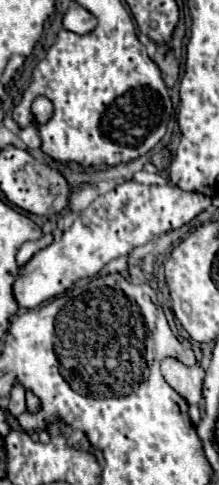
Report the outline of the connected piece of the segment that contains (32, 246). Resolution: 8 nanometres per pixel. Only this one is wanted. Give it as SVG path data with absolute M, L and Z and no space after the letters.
M46 233L46 235L42 235L38 241L26 241L22 247L20 247L20 251L18 251L18 255L16 255L16 261L18 261L18 265L24 265L36 251L40 251L40 249L44 249L46 245L50 245L54 241L54 235L52 233Z

